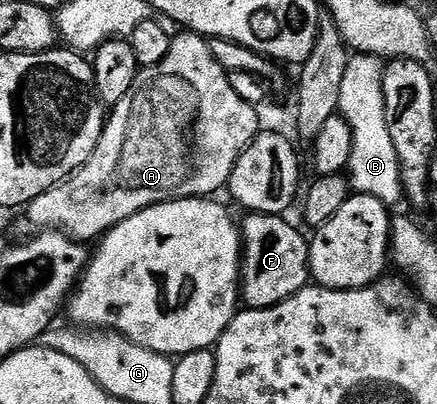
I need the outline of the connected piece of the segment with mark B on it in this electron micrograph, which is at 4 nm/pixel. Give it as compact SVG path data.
M353 52L348 58L346 75L342 79L339 116L350 123L352 150L346 176L351 188L357 193L374 195L384 205L395 207L400 197L405 196L404 184L400 178L398 151L390 139L390 127L386 127L386 99L382 79L385 62L372 54Z

